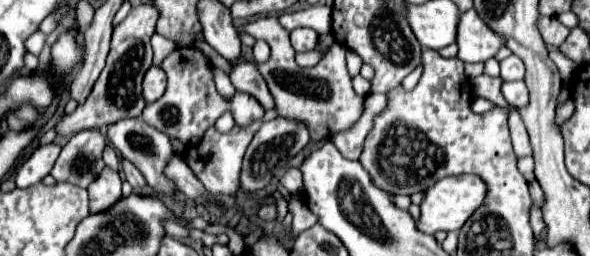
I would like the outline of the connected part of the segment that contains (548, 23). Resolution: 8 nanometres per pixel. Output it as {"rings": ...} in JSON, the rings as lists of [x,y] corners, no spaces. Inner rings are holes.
{"rings":[[[540,17],[538,27],[540,27],[540,31],[542,31],[544,41],[546,41],[548,45],[556,45],[556,47],[560,47],[560,45],[566,41],[568,33],[570,33],[570,29],[564,27],[556,17]]]}

